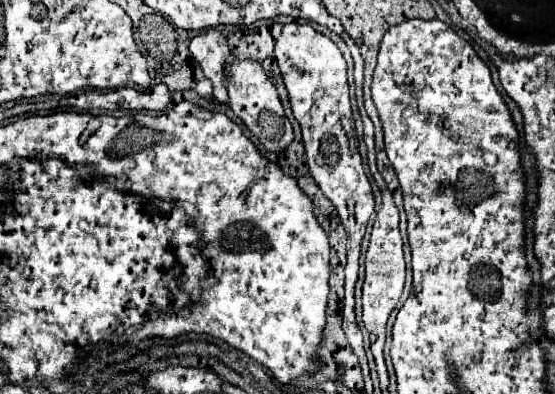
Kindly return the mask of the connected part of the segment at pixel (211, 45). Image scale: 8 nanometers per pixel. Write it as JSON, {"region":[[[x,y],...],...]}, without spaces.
{"region":[[[208,29],[192,37],[190,41],[192,57],[206,57],[206,77],[214,85],[214,97],[220,103],[228,103],[228,91],[224,87],[224,63],[230,55],[226,35],[218,29]]]}

